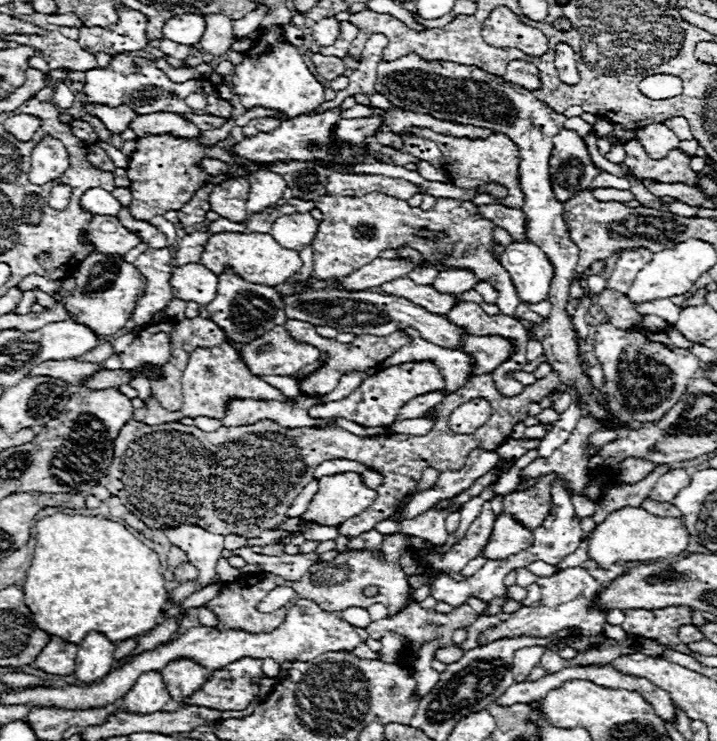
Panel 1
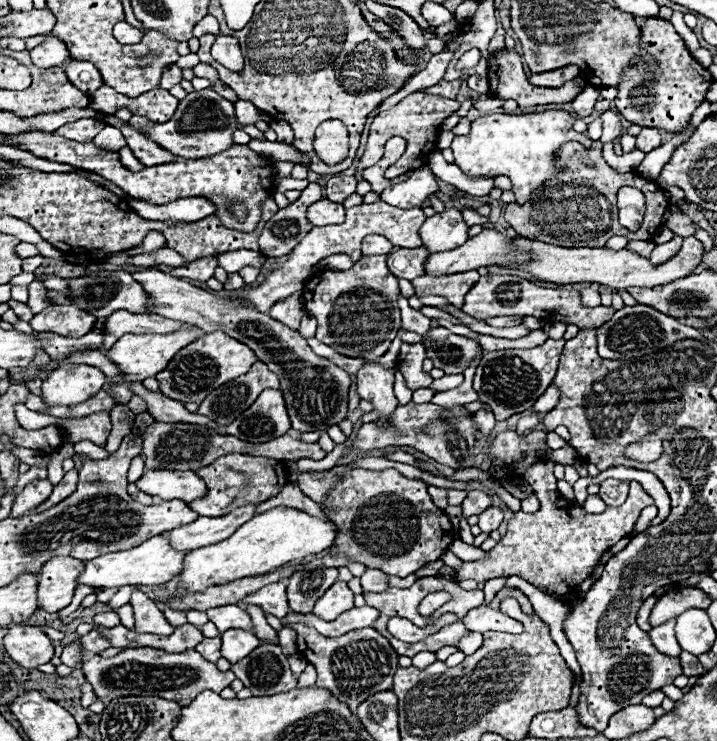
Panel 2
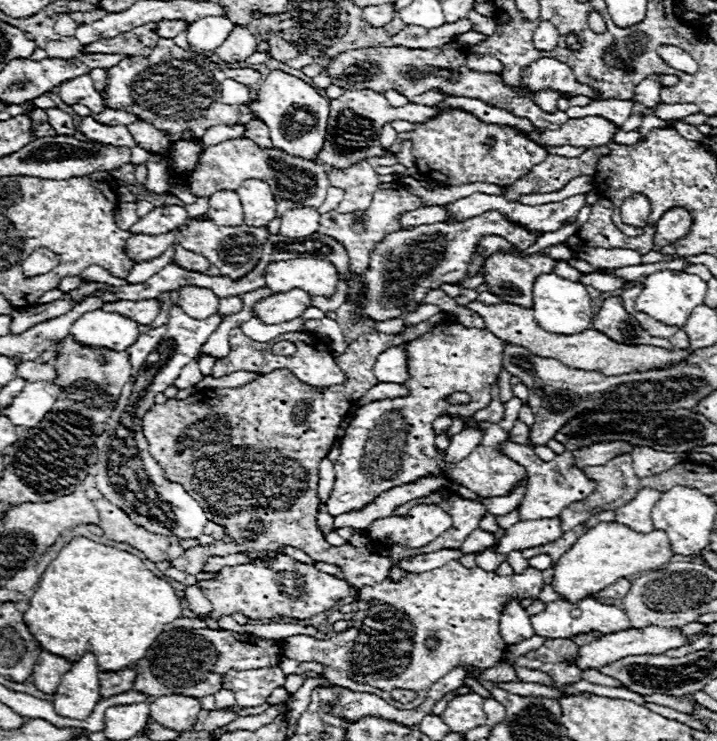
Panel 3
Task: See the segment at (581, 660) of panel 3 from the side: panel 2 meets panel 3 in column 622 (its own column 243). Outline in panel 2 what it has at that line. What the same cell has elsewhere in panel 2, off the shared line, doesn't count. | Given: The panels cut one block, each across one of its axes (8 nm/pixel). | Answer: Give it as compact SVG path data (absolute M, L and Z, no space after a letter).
M230 630L222 634L222 658L236 664L240 658L248 656L254 648L260 646L260 640L252 632Z

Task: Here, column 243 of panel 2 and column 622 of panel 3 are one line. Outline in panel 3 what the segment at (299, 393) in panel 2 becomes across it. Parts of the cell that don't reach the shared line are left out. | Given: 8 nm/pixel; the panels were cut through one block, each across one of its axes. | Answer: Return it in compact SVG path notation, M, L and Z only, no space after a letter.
M618 296L604 300L600 312L594 316L594 328L622 344L648 344L666 350L674 348L668 340L658 340L644 332L638 320L634 320L634 316L624 310L622 300Z

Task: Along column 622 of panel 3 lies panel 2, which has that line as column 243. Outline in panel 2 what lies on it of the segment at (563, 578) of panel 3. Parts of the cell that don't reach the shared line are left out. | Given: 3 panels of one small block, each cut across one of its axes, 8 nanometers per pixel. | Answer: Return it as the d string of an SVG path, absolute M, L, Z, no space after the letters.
M280 506L268 512L256 514L252 520L242 524L242 528L234 532L234 536L222 542L192 550L184 558L180 588L190 592L200 592L202 588L208 588L210 584L228 584L232 580L274 572L276 568L292 560L306 558L330 548L336 540L336 534L338 534L338 528L332 522L310 516L296 508Z

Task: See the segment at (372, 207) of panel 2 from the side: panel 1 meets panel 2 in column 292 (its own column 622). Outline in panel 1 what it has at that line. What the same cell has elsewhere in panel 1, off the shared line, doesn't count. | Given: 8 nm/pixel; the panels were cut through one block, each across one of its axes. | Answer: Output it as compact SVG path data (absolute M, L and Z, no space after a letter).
M628 248L618 252L616 268L608 280L608 288L626 294L636 274L642 270L646 262L650 262L650 258L652 258L652 252L648 248Z

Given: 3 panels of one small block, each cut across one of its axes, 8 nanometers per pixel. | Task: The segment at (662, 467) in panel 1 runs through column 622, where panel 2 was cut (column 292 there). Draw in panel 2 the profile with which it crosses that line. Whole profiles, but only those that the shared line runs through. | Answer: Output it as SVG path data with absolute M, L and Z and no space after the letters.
M286 484L278 496L266 500L264 504L258 504L258 512L264 512L264 510L272 510L276 506L290 506L290 508L296 508L296 510L302 510L302 512L308 512L312 516L320 516L320 518L326 518L320 510L318 504L314 504L314 500L310 500L308 496L304 496L300 492L300 488L296 484Z

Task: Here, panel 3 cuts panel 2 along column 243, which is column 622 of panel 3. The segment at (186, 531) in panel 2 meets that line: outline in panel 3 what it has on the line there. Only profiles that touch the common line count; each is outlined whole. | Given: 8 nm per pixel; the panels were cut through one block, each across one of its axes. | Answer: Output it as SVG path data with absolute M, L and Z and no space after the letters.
M650 488L640 490L630 504L616 510L614 522L626 524L628 528L634 528L634 532L652 532L654 528L652 528L650 510L660 500L660 496L662 494L658 490L650 490Z

